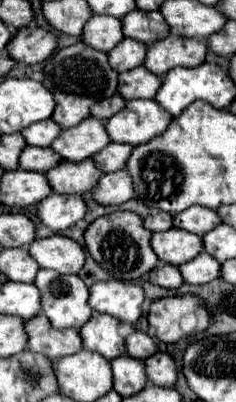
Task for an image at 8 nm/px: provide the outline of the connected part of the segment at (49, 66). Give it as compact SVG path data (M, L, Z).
M85 42L73 44L69 48L59 50L57 54L53 54L47 62L45 62L45 88L49 88L55 96L57 102L57 110L53 112L53 120L57 124L61 124L63 128L71 128L77 126L81 120L85 120L89 116L89 108L103 100L109 98L117 92L117 76L119 72L115 72L109 66L109 56L105 52L99 52L91 46L87 46Z

